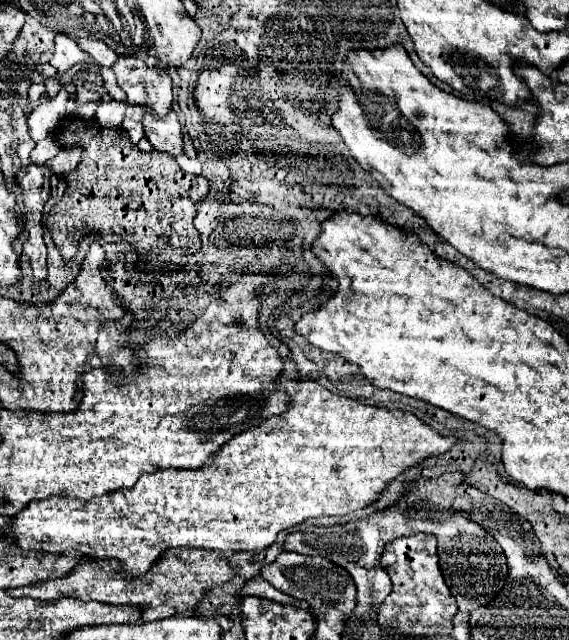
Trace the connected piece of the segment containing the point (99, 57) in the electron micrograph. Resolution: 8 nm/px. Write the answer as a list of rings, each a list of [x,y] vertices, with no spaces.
[[[82,38],[82,40],[78,40],[78,46],[80,46],[80,50],[88,52],[96,60],[96,64],[100,64],[100,66],[112,68],[112,64],[116,62],[116,54],[102,40]]]

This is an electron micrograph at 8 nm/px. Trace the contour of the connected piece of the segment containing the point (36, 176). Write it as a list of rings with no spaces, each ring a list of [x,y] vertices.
[[[30,164],[28,168],[22,168],[16,176],[16,182],[20,188],[24,188],[26,192],[34,186],[34,184],[46,184],[46,172],[40,166]]]

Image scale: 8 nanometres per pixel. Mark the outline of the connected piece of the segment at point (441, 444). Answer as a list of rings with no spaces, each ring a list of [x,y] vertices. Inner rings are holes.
[[[291,380],[287,381],[287,394],[292,398],[290,408],[286,414],[282,416],[272,416],[268,418],[262,426],[246,430],[238,436],[234,436],[216,456],[214,462],[206,468],[198,468],[198,470],[160,470],[160,472],[152,472],[152,474],[144,474],[140,476],[140,480],[136,482],[136,486],[132,490],[116,490],[112,494],[104,496],[104,508],[100,508],[100,498],[92,498],[92,500],[68,500],[68,498],[58,498],[52,496],[48,500],[36,500],[32,504],[28,504],[28,508],[24,508],[24,512],[16,514],[16,518],[12,518],[12,530],[16,532],[16,544],[20,544],[20,548],[24,550],[42,550],[42,552],[70,552],[70,550],[78,550],[80,554],[84,554],[88,560],[120,560],[122,568],[126,570],[126,574],[132,576],[144,576],[152,564],[156,564],[156,560],[162,558],[162,554],[170,548],[206,548],[206,550],[218,550],[218,552],[248,552],[248,550],[266,550],[276,542],[276,536],[282,530],[290,530],[298,524],[302,524],[304,520],[310,518],[320,518],[320,516],[346,516],[348,512],[356,512],[366,508],[368,504],[376,502],[382,492],[388,488],[388,484],[402,474],[406,468],[418,466],[422,460],[430,458],[430,456],[440,456],[446,454],[456,442],[458,438],[450,438],[450,436],[440,436],[438,432],[434,432],[430,426],[426,426],[422,420],[418,420],[414,414],[410,412],[402,412],[402,410],[386,410],[386,408],[376,408],[376,406],[366,406],[358,400],[346,398],[346,396],[338,396],[332,394],[330,390],[326,390],[324,386],[316,386],[316,382],[310,380]]]

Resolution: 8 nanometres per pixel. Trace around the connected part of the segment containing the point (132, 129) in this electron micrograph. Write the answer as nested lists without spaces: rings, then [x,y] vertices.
[[[128,106],[124,120],[122,120],[122,128],[128,132],[128,136],[134,144],[138,144],[144,138],[142,122],[144,122],[144,110],[140,106]]]

